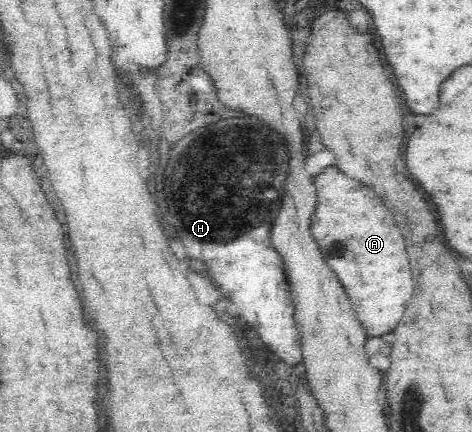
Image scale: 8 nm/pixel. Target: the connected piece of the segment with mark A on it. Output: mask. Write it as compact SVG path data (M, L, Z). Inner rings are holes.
M332 168L314 178L316 212L313 212L310 219L310 233L320 246L330 270L338 276L367 337L378 338L398 326L400 318L406 312L406 302L414 292L404 242L382 200L359 181L354 182L354 179L346 178L338 168ZM332 200L336 204L340 202L342 206L346 202L350 206L360 204L360 208L318 208L320 204L328 206Z

